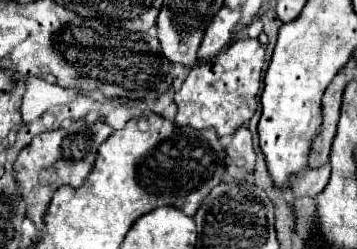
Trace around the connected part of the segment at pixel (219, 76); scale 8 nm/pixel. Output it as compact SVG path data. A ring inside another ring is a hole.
M236 39L214 59L204 59L192 67L188 79L174 93L178 107L174 125L188 125L194 129L214 129L220 137L232 135L238 127L248 123L256 111L260 95L260 75L264 65L264 47L258 39Z

